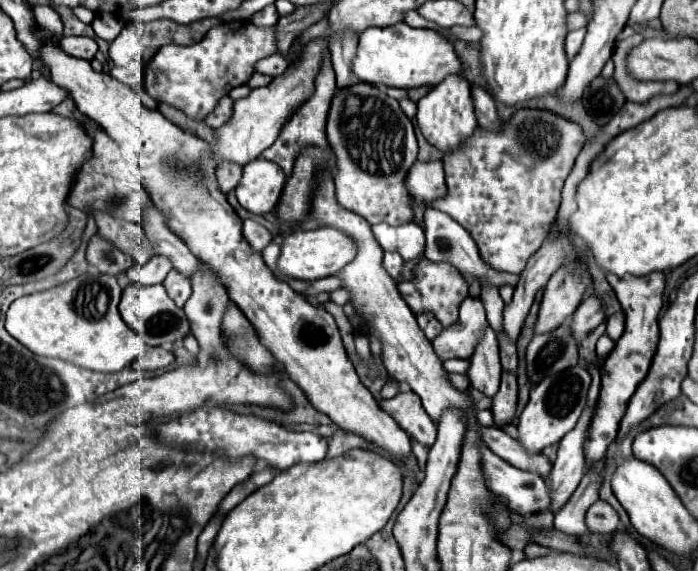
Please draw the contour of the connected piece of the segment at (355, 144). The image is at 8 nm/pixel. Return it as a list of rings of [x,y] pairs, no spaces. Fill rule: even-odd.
[[[357,83],[347,89],[337,89],[329,119],[327,119],[327,139],[329,145],[335,151],[337,157],[337,173],[335,173],[335,195],[337,201],[367,219],[371,225],[375,223],[391,223],[391,225],[403,225],[407,221],[413,221],[413,201],[405,187],[405,177],[411,169],[411,165],[417,161],[417,139],[411,121],[401,111],[399,103],[391,99],[389,95],[381,93],[377,87],[367,83]]]

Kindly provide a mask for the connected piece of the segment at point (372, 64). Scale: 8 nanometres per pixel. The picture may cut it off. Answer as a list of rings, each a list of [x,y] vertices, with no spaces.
[[[407,23],[391,27],[371,27],[361,33],[357,57],[353,59],[353,73],[373,85],[387,87],[433,87],[447,75],[461,75],[461,59],[451,41],[433,29],[413,29]]]

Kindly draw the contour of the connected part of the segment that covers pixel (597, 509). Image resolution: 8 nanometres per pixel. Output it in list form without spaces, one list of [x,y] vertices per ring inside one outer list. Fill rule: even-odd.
[[[597,501],[589,507],[587,515],[585,515],[585,525],[591,533],[597,533],[597,535],[609,535],[617,529],[619,525],[619,515],[617,511],[605,503],[605,501]]]

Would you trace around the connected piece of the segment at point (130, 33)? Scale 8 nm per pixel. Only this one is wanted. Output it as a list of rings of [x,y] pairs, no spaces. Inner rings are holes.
[[[125,25],[123,31],[111,41],[109,45],[109,57],[115,63],[115,67],[127,67],[137,55],[141,55],[141,25]]]

